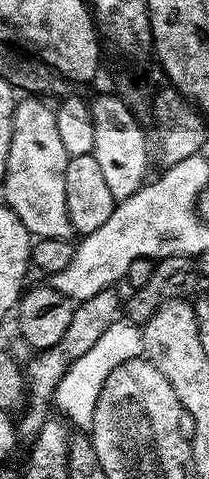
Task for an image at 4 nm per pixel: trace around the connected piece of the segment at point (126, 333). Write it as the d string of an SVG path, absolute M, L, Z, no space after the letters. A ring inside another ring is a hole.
M117 319L104 331L101 337L98 338L98 342L92 346L86 354L80 359L76 359L72 362L67 373L61 379L58 387L55 389L53 404L55 408L58 407L62 412L66 413L65 418L73 425L73 423L82 428L83 432L88 433L93 426L93 415L96 407L96 401L100 397L100 391L103 389L103 385L110 373L120 366L120 364L132 360L136 357L142 357L144 354L144 336L141 328L132 324L124 319Z

